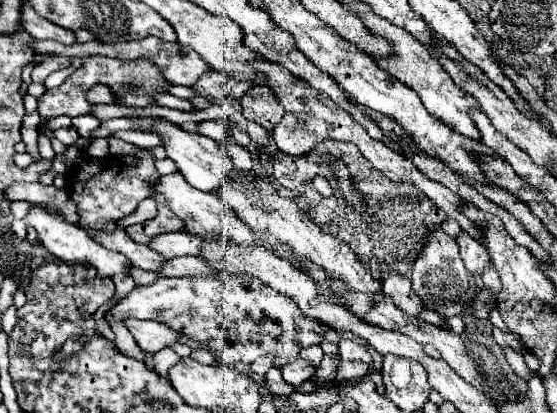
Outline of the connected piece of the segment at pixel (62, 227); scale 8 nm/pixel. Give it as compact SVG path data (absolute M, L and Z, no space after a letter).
M31 206L31 210L27 212L27 216L23 220L25 220L27 226L31 226L31 228L37 230L37 242L41 242L59 260L63 260L67 264L91 264L91 266L97 268L99 276L113 276L117 272L125 272L127 274L125 266L129 264L129 260L123 254L103 248L91 236L87 236L85 230L81 230L79 226L73 226L73 224L65 222L59 216L49 214L43 206Z

